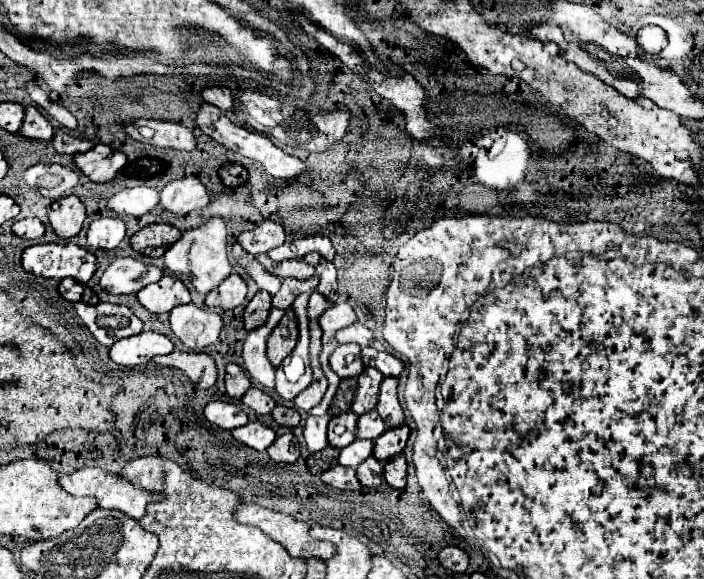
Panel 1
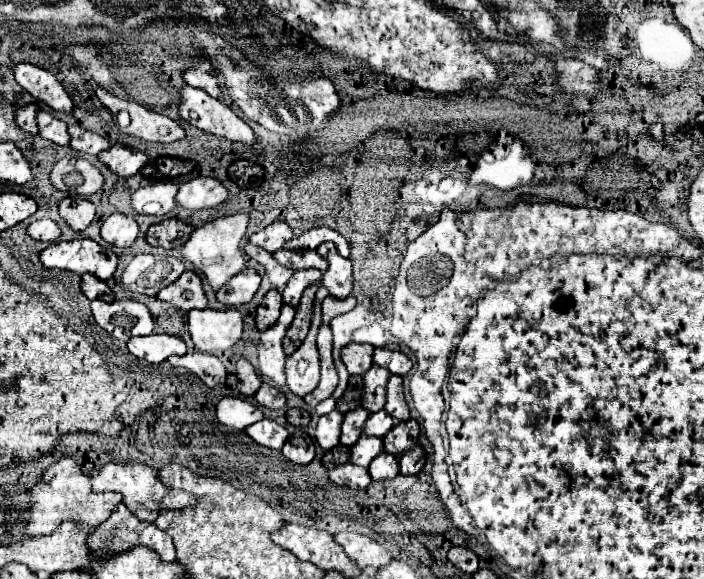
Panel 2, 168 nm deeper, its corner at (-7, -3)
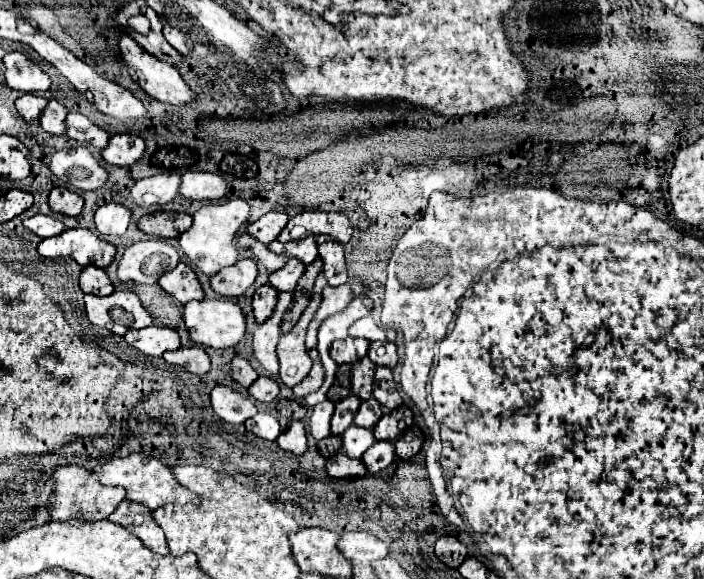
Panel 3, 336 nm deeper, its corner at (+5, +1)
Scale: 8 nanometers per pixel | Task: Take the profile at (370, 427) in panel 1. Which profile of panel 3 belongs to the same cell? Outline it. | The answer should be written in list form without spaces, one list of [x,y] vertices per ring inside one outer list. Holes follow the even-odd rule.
[[[368,398],[362,402],[356,418],[354,418],[354,424],[356,426],[362,426],[362,428],[374,428],[376,422],[382,418],[384,410],[382,410],[382,404],[374,398]]]

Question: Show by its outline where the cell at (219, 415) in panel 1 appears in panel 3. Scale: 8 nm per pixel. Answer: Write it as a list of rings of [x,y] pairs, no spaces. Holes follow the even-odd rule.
[[[216,386],[212,390],[212,408],[228,424],[242,424],[258,412],[254,400],[232,390],[230,386]]]

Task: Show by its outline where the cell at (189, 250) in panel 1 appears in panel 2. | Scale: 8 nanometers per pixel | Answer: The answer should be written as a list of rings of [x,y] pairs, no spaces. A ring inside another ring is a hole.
[[[238,212],[232,216],[216,218],[214,222],[208,222],[192,232],[188,242],[180,248],[182,258],[192,266],[192,270],[200,276],[206,278],[212,290],[222,288],[232,276],[236,276],[244,268],[244,254],[240,250],[240,240],[246,234],[248,226],[248,214]]]

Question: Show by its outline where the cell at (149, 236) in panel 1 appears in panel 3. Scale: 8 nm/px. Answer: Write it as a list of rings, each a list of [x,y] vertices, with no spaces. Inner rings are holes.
[[[152,212],[138,220],[138,228],[150,238],[176,238],[192,226],[192,216],[184,212]]]

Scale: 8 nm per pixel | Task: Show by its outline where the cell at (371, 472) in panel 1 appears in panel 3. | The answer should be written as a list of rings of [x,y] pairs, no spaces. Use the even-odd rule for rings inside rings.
[[[376,442],[376,444],[372,444],[372,448],[368,448],[368,452],[364,452],[364,456],[362,456],[362,462],[366,464],[366,468],[368,468],[370,474],[388,468],[394,460],[396,460],[394,442]]]

